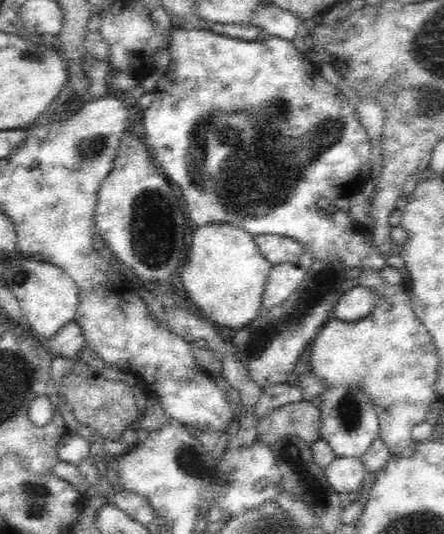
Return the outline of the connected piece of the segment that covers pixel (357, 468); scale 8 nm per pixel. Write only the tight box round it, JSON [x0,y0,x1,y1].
[324,457,366,493]

